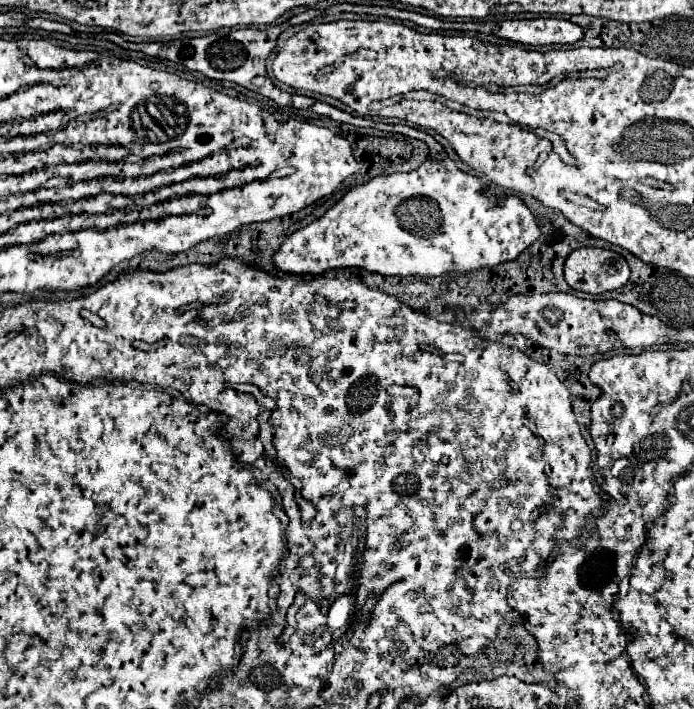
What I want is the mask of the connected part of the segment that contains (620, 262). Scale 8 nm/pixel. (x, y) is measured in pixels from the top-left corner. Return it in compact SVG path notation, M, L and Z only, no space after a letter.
M579 248L565 260L565 280L573 290L603 294L629 280L627 260L607 248Z

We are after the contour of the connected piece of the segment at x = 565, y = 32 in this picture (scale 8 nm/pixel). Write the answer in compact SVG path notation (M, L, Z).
M557 18L503 20L497 24L495 34L499 38L529 46L575 44L583 38L583 28L569 20L557 20Z

